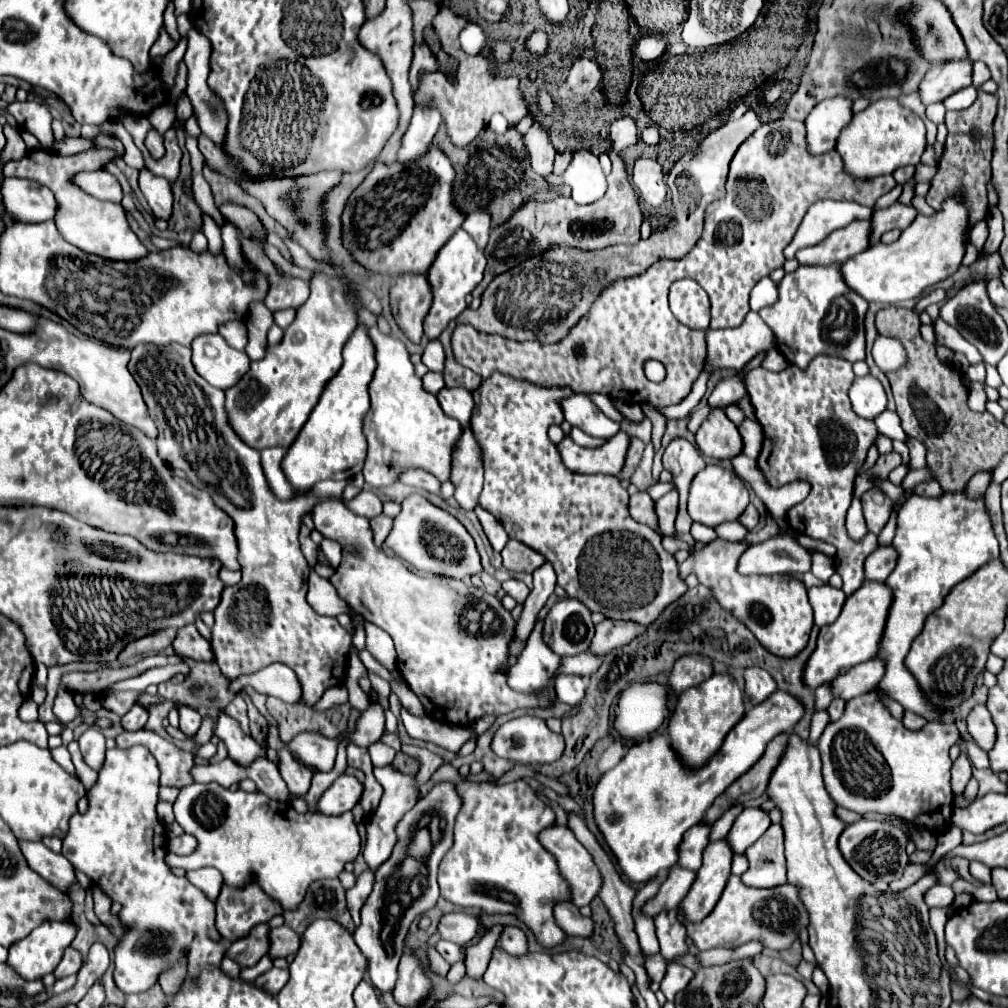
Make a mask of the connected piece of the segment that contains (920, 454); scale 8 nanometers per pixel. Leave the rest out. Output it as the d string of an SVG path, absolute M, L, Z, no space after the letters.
M906 438L906 444L908 444L908 448L910 448L910 456L912 456L910 466L912 466L914 470L924 468L924 460L926 460L926 446L924 446L920 440L916 440L916 438Z

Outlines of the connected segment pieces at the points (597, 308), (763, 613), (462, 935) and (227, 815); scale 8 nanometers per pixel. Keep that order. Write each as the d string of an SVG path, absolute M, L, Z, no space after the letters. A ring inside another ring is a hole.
M780 118L776 122L768 122L760 126L750 138L742 142L734 160L730 164L730 174L726 182L726 196L718 202L712 202L704 220L704 234L680 260L660 260L648 268L648 272L620 280L612 288L602 290L598 300L592 306L592 312L580 320L580 324L558 344L540 344L540 342L512 342L498 334L484 334L468 324L458 324L452 336L452 350L456 360L482 378L488 378L492 372L502 372L518 380L528 380L532 384L552 388L552 386L568 386L574 392L596 392L614 398L616 402L628 404L652 404L652 406L670 406L680 404L692 390L694 380L706 362L706 334L702 330L690 330L682 326L668 308L668 288L674 280L692 278L696 280L710 296L712 302L712 320L710 328L736 328L744 322L750 306L750 290L758 280L766 278L772 270L784 266L782 250L790 244L800 220L808 212L808 208L816 200L834 198L834 200L854 200L872 208L876 200L890 192L896 186L892 174L876 176L870 180L860 180L844 170L842 156L836 150L828 150L824 154L810 154L806 144L806 128L804 122L796 122L792 118ZM656 358L666 366L664 382L648 382L644 376L644 360Z
M714 540L704 550L692 552L690 558L679 566L680 578L685 580L689 573L696 574L701 584L714 590L714 596L724 604L724 610L748 624L768 652L778 658L794 658L806 648L814 624L806 588L792 576L740 576L736 564L746 548L748 546L740 542Z
M452 912L452 914L442 916L438 930L440 930L442 940L464 944L472 940L476 934L476 918L466 912Z
M194 782L180 788L174 802L174 816L184 832L198 838L198 848L190 856L168 852L168 866L184 870L212 866L220 870L226 884L244 884L248 876L256 876L268 896L284 904L284 910L300 904L312 880L338 876L344 864L352 862L360 852L360 834L352 820L352 812L340 816L298 814L292 806L274 802L262 792L232 792L216 782Z

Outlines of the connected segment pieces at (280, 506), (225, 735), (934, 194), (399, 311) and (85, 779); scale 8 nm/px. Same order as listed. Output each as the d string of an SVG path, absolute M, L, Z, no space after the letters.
M138 344L132 350L132 360L128 364L134 380L140 384L144 400L148 402L148 410L152 420L158 426L158 456L170 466L186 472L186 478L200 490L208 492L218 508L222 508L234 520L234 534L238 542L238 560L242 568L242 582L236 586L226 586L222 592L222 602L214 610L216 624L212 628L212 648L218 660L220 670L230 680L258 672L274 662L282 662L290 666L300 684L302 698L300 704L314 706L324 690L332 686L340 686L346 680L348 652L352 646L352 636L344 626L338 624L336 618L320 616L306 602L308 592L308 562L300 552L298 532L302 524L302 516L312 508L312 502L334 496L342 498L342 492L348 482L318 482L306 496L290 500L278 500L264 476L260 466L260 452L250 448L236 436L230 426L228 412L224 408L224 390L210 386L202 376L196 374L190 362L190 348L172 344L168 348L158 348L154 344Z
M224 712L218 714L214 734L224 740L230 758L236 760L238 764L250 764L258 756L264 756L264 752L252 740L252 736L244 734L242 728L240 728L240 724L234 718L230 718L228 714L224 714Z
M978 92L976 102L966 108L946 112L946 126L948 126L948 138L946 138L946 150L944 156L938 164L938 174L932 180L932 186L926 194L926 202L934 208L940 210L940 204L944 198L964 192L966 194L966 204L970 210L970 224L976 224L978 220L986 218L988 212L988 196L986 196L986 182L990 180L990 160L992 160L992 122L996 116L996 94L986 94Z
M402 274L390 290L390 306L398 326L418 344L422 338L422 322L432 306L432 286L422 274Z
M73 740L68 744L67 749L71 755L76 772L78 776L80 776L80 780L82 780L82 784L84 784L84 786L92 786L94 780L96 780L96 770L92 770L92 768L84 762L78 742Z

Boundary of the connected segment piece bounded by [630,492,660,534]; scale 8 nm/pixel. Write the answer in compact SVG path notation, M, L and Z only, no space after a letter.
M638 492L638 494L630 496L630 512L632 512L632 516L634 516L638 522L650 526L652 530L656 530L656 532L660 534L658 524L656 524L658 518L656 518L656 514L654 514L654 502L652 502L652 498L650 498L646 492Z

